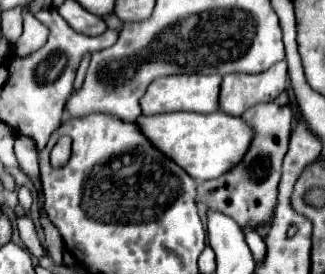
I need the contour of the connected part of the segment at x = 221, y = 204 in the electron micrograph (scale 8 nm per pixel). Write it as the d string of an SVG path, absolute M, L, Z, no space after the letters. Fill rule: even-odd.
M274 102L256 104L248 108L242 114L242 120L248 122L248 126L252 126L252 132L254 132L248 152L236 166L232 166L220 178L198 184L196 202L204 204L208 210L216 210L216 212L230 216L234 222L238 222L240 228L268 226L276 210L276 202L278 202L280 166L288 150L292 118L294 118L294 112L290 106L278 106Z

